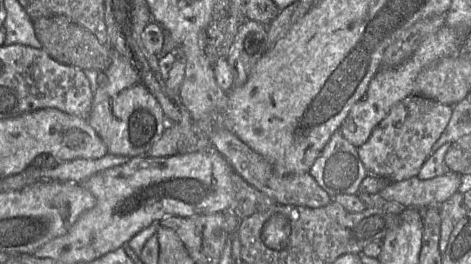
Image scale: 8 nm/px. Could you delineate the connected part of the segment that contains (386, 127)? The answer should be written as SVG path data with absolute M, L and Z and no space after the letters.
M411 94L394 105L374 128L369 139L359 148L358 155L368 175L388 182L400 182L417 177L431 149L447 127L453 107L424 96Z

